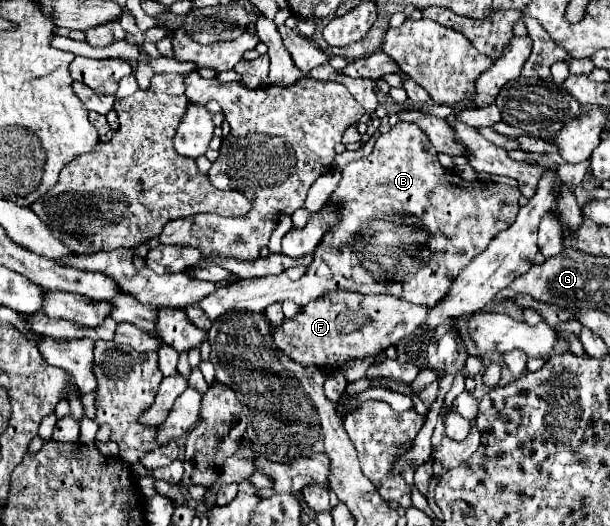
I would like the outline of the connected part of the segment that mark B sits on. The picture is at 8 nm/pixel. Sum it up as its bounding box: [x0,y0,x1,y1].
[199,121,519,321]

